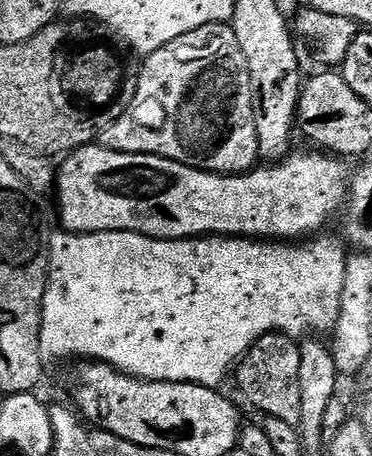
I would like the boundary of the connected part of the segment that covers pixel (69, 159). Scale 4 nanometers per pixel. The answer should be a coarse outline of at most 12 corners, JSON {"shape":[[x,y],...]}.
{"shape":[[92,143],[53,181],[68,233],[307,239],[347,169],[210,173]]}

